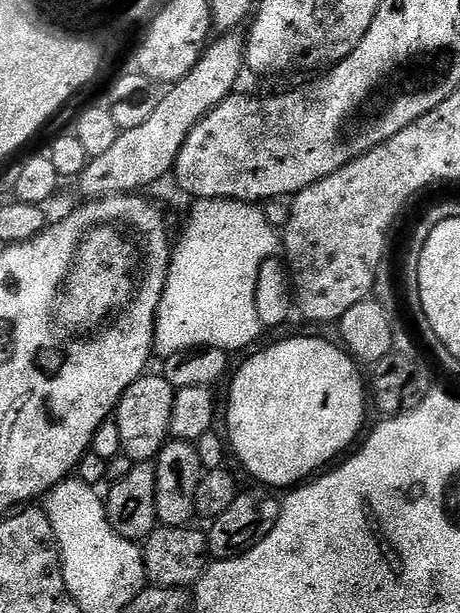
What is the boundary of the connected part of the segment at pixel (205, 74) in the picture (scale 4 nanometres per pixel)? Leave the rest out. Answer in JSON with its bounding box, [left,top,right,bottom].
[78,33,246,201]

